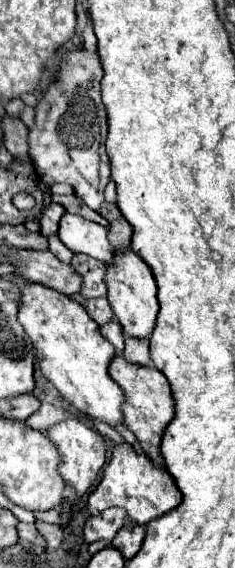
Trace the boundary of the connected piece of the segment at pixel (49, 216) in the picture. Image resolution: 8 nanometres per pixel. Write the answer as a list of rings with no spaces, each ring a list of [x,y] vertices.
[[[50,204],[44,208],[42,212],[42,218],[40,218],[40,226],[42,226],[42,236],[50,236],[50,234],[56,234],[58,230],[58,220],[62,218],[64,214],[64,206],[62,204]]]

